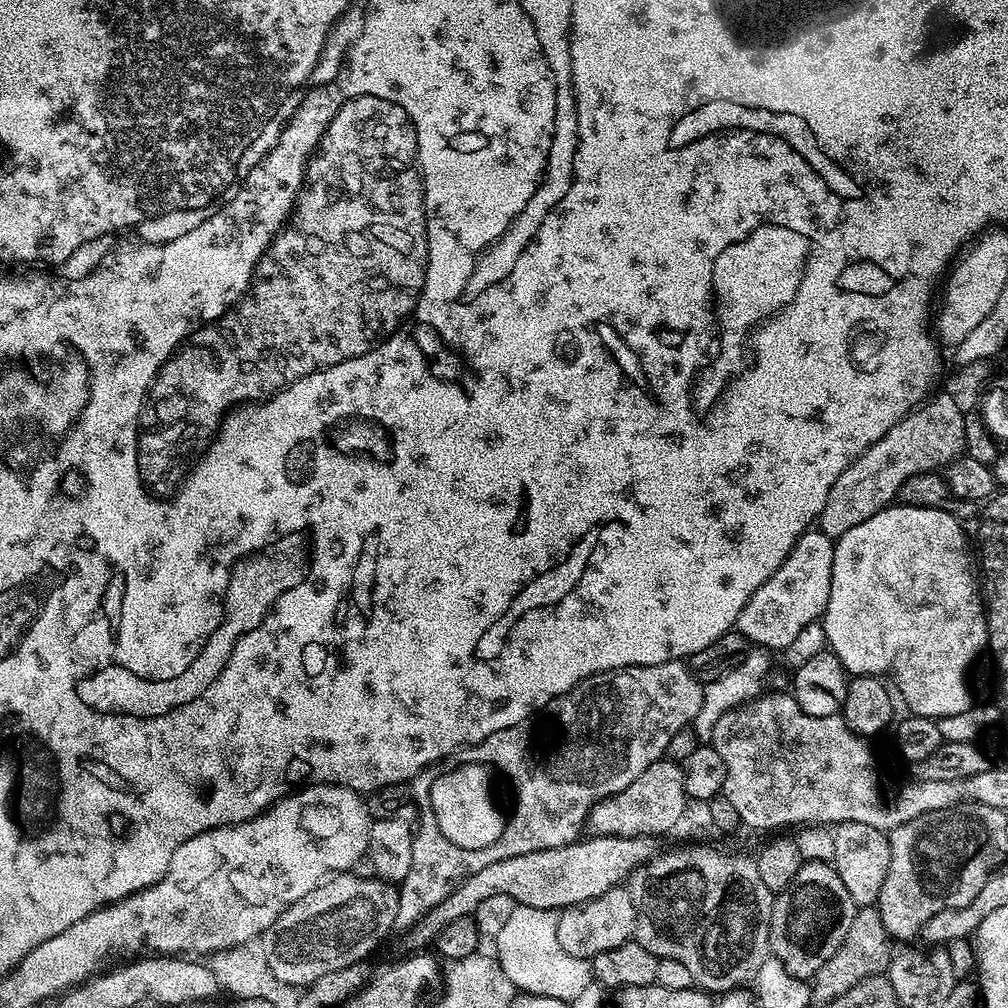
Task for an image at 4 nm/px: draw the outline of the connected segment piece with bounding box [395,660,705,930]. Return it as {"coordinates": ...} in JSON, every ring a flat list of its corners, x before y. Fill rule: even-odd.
{"coordinates":[[671,660,654,666,638,666,637,668,618,668,614,672,599,672,576,684,566,694,554,698,546,707,541,708,538,715,542,720,543,736,546,732,554,732,554,772,542,772,540,766,534,764,532,755,528,758,529,744,526,734,520,734,516,730,502,730,480,743,478,756,492,756,492,760,508,765,507,776,514,776,520,794,520,806,518,816,512,821,512,826,505,832,504,844,496,844,496,848,488,848,488,852,460,852,452,848,448,856,444,856,444,880,440,876,432,876,432,864,424,864,424,852,420,852,420,868,410,862,410,874,401,880,398,885,400,897,398,898,398,914,395,927,401,930,413,928,438,902,445,900,450,893,459,886,463,880,478,874,482,866,490,866,492,856,502,858,514,858,518,854,530,854,534,850,546,850,547,848,561,848,573,843,581,835,585,827,588,815,600,800,608,796,616,796,630,782,634,782,654,762,665,759,668,747,672,739,695,718,704,704,704,692,700,681,694,678,694,674,688,669,687,663],[528,762,534,764,534,778,536,782,528,782,526,768]]}

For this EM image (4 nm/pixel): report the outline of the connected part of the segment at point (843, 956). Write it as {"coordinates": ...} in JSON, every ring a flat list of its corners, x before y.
{"coordinates":[[857,907,854,922,850,922,850,930,846,930,846,938,842,938,842,946,838,946,830,962,822,965,810,981,813,1001,817,1005,820,1003,820,1006,826,1006,834,998,846,994,846,990,854,990,858,982,887,973,893,955,894,944,882,926,879,907]]}

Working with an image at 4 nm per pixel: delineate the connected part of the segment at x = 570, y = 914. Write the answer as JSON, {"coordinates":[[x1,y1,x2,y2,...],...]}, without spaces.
{"coordinates":[[624,886,606,890,606,894,602,894,593,900,587,900,581,904,571,904,568,908,559,909,558,913,557,930,559,945,562,946,562,950,570,958,576,958,582,961,590,962,595,956,602,954,602,950,614,950,616,946,629,943,636,931,636,907,632,901,631,891]]}

